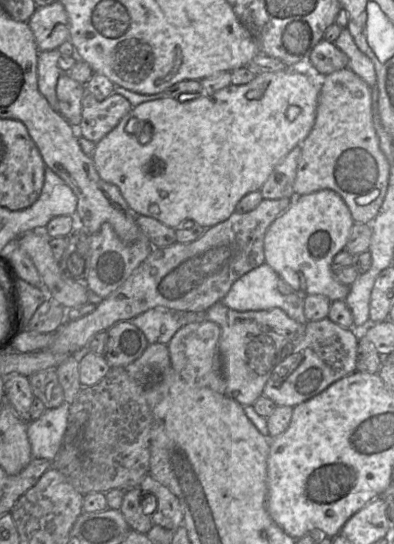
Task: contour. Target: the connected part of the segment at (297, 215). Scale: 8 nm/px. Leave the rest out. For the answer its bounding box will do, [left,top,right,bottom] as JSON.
[265,189,353,302]

